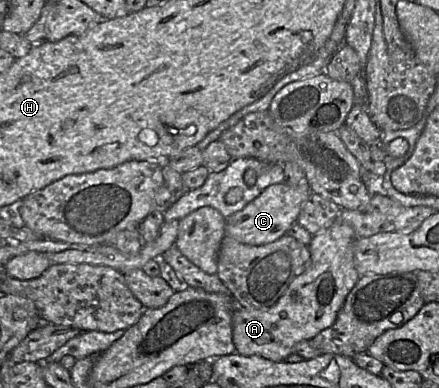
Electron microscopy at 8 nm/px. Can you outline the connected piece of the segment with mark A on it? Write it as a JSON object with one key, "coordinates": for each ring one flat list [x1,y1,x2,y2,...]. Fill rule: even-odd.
{"coordinates":[[340,217,330,227,319,231,308,245,311,258,306,270,296,276,283,296,270,308,246,309,236,307,232,315,232,340,236,353,243,356,257,355,282,362,293,353,293,347,299,341,309,341,324,329,332,326,345,299,359,279,355,268,353,244,356,240,354,230]]}

